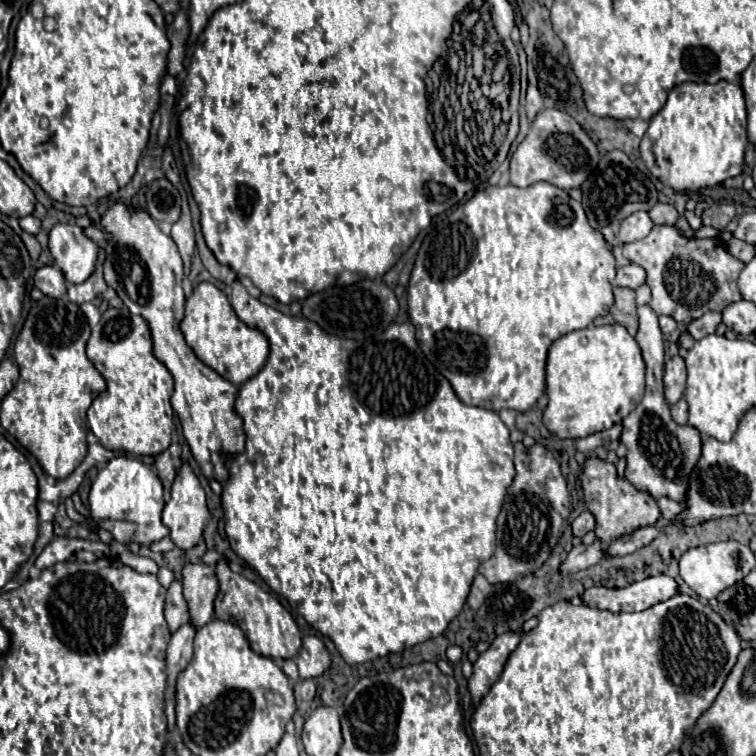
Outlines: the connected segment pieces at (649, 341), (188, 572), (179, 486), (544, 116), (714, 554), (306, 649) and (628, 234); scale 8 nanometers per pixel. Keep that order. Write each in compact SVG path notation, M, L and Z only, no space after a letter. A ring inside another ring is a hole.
M638 307L638 333L636 341L642 349L646 363L646 391L636 409L624 419L620 441L626 445L626 473L624 477L640 491L646 491L654 499L668 497L672 501L686 501L692 467L696 467L702 449L702 435L690 425L678 425L670 417L668 403L664 399L664 339L658 327L658 315L648 307Z
M190 563L182 571L182 595L188 603L190 623L200 629L212 619L214 597L218 593L218 579L214 567L204 563Z
M182 463L182 467L176 473L176 479L172 483L170 501L166 503L166 507L162 511L162 521L170 529L170 537L172 537L174 545L180 547L180 549L194 547L202 537L202 531L204 531L208 517L210 517L210 513L208 513L208 507L206 507L206 493L202 489L198 477L194 475L192 467L188 463Z
M544 109L536 115L530 133L510 159L510 183L516 187L528 187L538 181L548 181L568 191L580 187L598 161L598 147L568 113L560 109Z
M722 541L722 543L694 547L680 557L680 577L688 583L690 589L694 589L704 599L718 597L724 589L744 579L752 569L754 569L754 553L750 547L738 541Z
M302 637L302 647L296 655L296 665L302 679L318 677L330 667L330 655L318 637Z
M636 211L628 219L624 219L618 237L622 243L638 241L638 239L644 239L652 227L654 227L654 223L652 223L650 215L646 211Z

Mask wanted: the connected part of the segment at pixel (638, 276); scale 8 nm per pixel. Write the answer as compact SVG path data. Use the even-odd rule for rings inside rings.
M636 263L620 267L618 273L616 273L616 279L614 279L614 285L628 287L628 289L636 289L642 283L646 283L646 271Z

